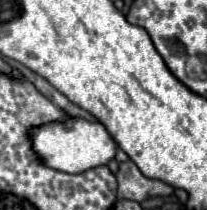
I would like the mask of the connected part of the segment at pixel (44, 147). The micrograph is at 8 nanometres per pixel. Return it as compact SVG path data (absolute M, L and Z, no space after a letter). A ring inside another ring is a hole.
M68 116L68 120L40 124L28 130L28 138L32 142L32 152L38 156L42 164L66 174L80 174L88 168L106 166L116 156L116 142L108 134L108 130L100 122L90 122L84 118Z

